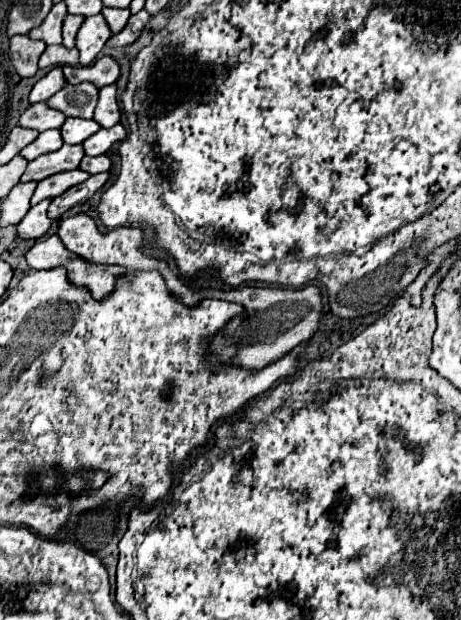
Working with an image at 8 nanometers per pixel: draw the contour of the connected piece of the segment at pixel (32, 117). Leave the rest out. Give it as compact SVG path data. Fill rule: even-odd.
M33 103L27 107L27 111L21 115L19 125L37 129L37 131L47 131L47 129L59 129L59 125L65 123L65 115L57 109L51 109L45 103Z

